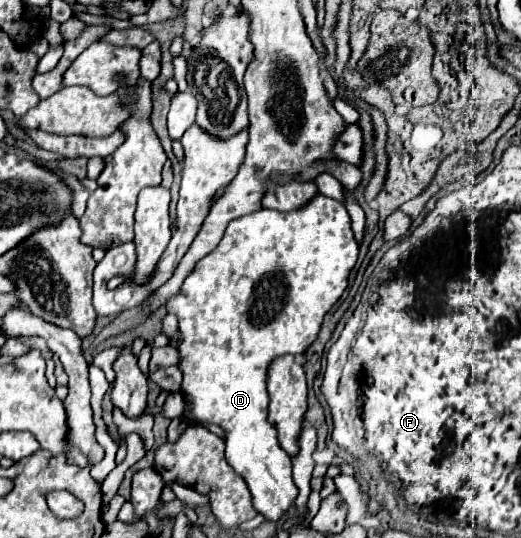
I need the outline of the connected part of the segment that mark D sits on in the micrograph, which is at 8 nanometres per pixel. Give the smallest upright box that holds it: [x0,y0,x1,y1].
[166,194,358,522]

